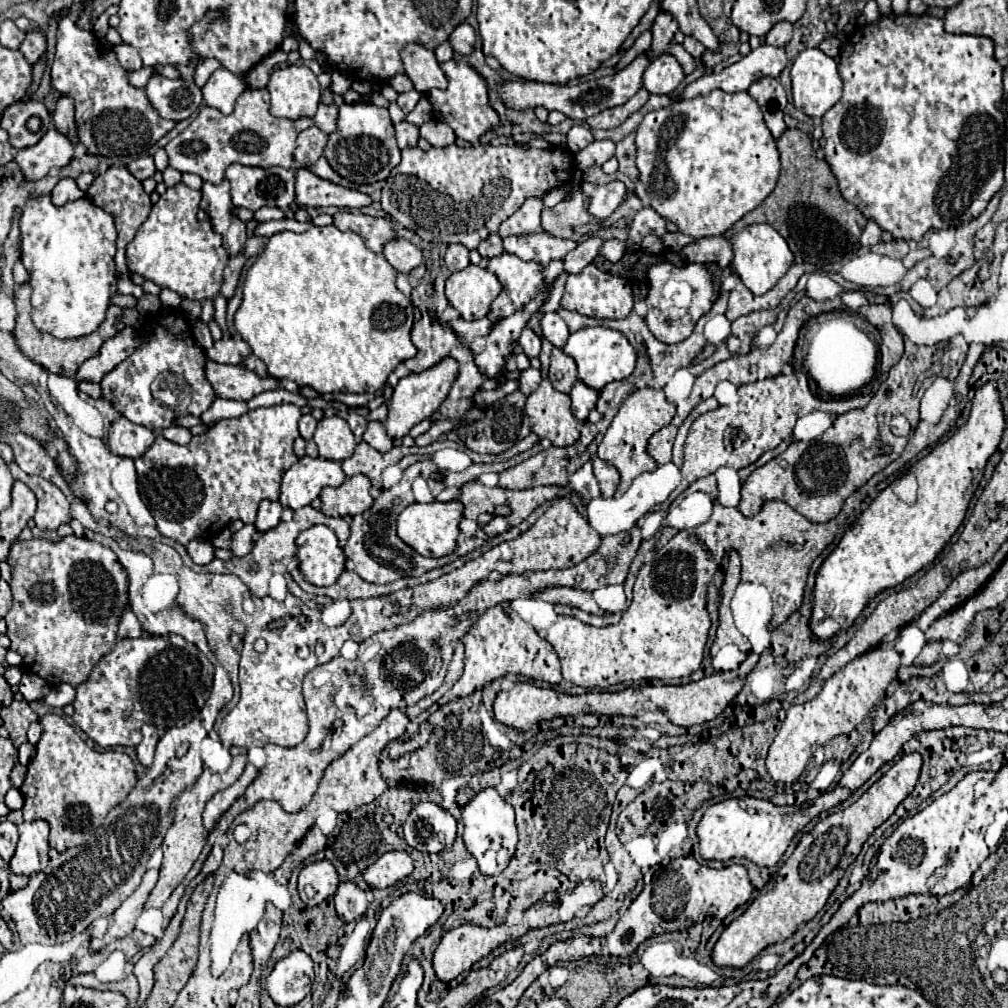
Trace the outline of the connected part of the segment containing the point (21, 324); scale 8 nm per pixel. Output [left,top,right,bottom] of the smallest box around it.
[14,284,122,378]

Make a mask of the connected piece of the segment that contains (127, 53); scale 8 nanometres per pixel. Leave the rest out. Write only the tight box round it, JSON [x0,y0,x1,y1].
[114,42,142,72]

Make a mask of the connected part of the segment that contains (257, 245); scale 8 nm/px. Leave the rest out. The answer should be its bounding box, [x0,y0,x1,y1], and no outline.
[244,236,264,258]

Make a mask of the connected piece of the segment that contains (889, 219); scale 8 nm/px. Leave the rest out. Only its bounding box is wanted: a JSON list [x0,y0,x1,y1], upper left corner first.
[822,14,1006,240]

